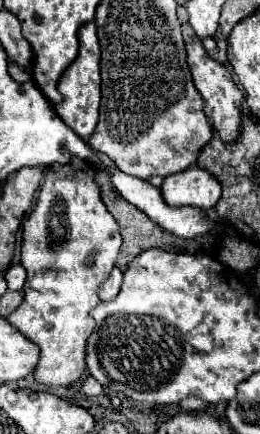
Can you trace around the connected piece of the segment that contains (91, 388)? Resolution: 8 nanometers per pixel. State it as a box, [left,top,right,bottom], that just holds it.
[80,374,104,396]

